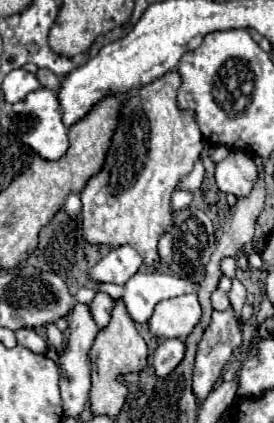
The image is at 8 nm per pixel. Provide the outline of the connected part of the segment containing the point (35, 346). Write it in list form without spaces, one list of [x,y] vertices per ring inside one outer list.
[[[20,329],[20,331],[16,331],[16,339],[18,339],[20,345],[28,347],[32,353],[46,353],[46,349],[48,349],[46,341],[34,329]]]

